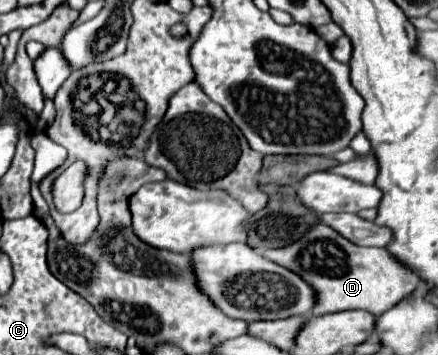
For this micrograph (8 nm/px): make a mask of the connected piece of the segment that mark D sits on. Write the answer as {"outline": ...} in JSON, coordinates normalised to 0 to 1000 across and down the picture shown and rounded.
{"outline":[[[740,628],[712,639],[685,679],[648,701],[603,707],[603,724],[680,769],[699,797],[708,797],[721,814],[726,848],[721,870],[712,870],[712,887],[744,887],[790,870],[831,870],[863,893],[868,882],[913,854],[927,831],[936,831],[959,797],[954,769],[900,730],[900,718],[890,718],[886,701],[808,690]]]}

